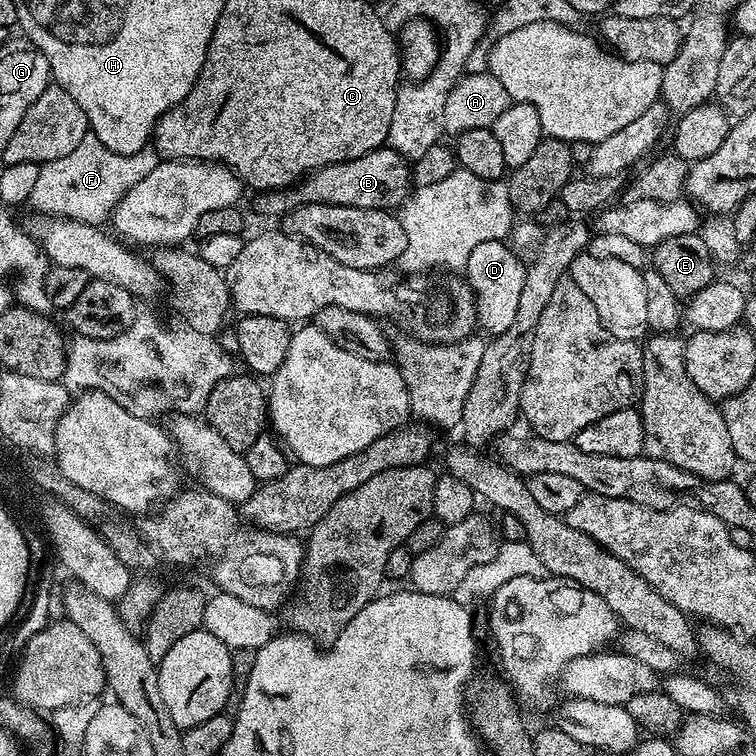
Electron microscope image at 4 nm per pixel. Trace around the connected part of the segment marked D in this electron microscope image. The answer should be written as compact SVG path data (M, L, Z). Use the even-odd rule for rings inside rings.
M490 239L477 245L467 259L464 277L476 295L477 325L484 328L487 335L505 333L514 322L527 272L525 263L517 256L519 255L504 240Z

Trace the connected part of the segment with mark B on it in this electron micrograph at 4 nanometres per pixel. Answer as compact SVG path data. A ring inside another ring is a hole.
M385 146L370 150L370 154L362 154L362 158L350 158L346 162L327 164L317 168L315 172L309 172L290 188L262 192L255 198L256 208L262 215L283 218L294 209L301 208L303 204L396 210L408 199L413 188L409 161L393 148Z

